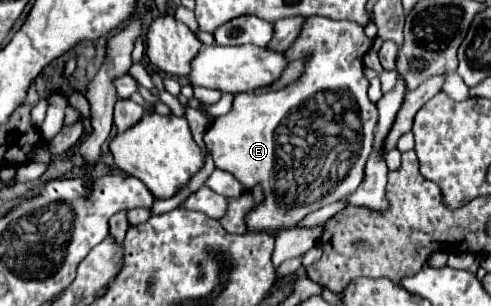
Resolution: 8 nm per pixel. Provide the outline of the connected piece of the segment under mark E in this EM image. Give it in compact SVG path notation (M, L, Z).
M314 16L302 24L298 42L286 50L286 56L308 58L302 76L290 82L286 88L266 94L236 94L234 106L226 116L218 116L206 136L206 150L212 154L216 168L230 172L244 190L262 186L264 200L256 204L244 218L246 232L268 232L296 226L306 214L332 204L358 188L364 176L364 164L372 150L374 128L378 120L376 106L368 100L368 80L364 76L364 54L370 50L372 40L364 36L364 30L352 30L352 26L336 26L336 20Z

